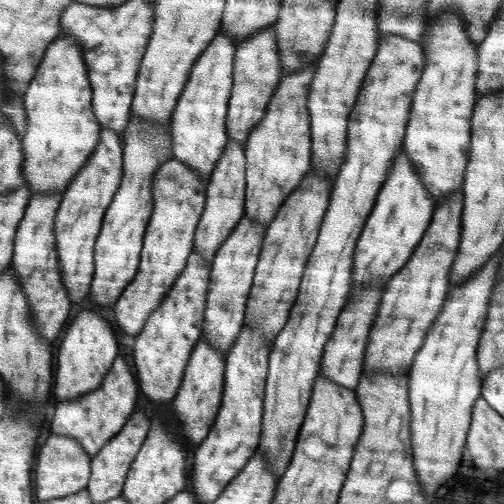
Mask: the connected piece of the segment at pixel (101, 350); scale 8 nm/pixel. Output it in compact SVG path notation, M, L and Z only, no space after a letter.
M89 304L90 308L84 310L83 306L75 313L68 331L62 335L57 344L57 375L54 390L58 400L68 401L96 391L114 366L112 362L118 354L118 338L112 330L113 324L102 316L98 306Z

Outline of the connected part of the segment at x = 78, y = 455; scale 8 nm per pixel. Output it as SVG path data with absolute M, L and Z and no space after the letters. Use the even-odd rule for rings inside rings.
M50 432L50 438L42 441L40 452L37 454L36 468L34 469L34 482L36 483L36 496L38 500L48 501L64 496L74 495L87 488L91 480L91 456L86 449L72 437L56 435Z

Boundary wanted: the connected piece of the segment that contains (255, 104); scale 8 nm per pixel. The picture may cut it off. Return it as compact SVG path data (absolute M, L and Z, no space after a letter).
M274 26L256 31L252 38L244 39L242 43L238 44L232 67L232 88L226 113L227 133L232 140L238 141L245 147L250 133L266 115L267 105L282 78L281 73L280 49L278 49Z

